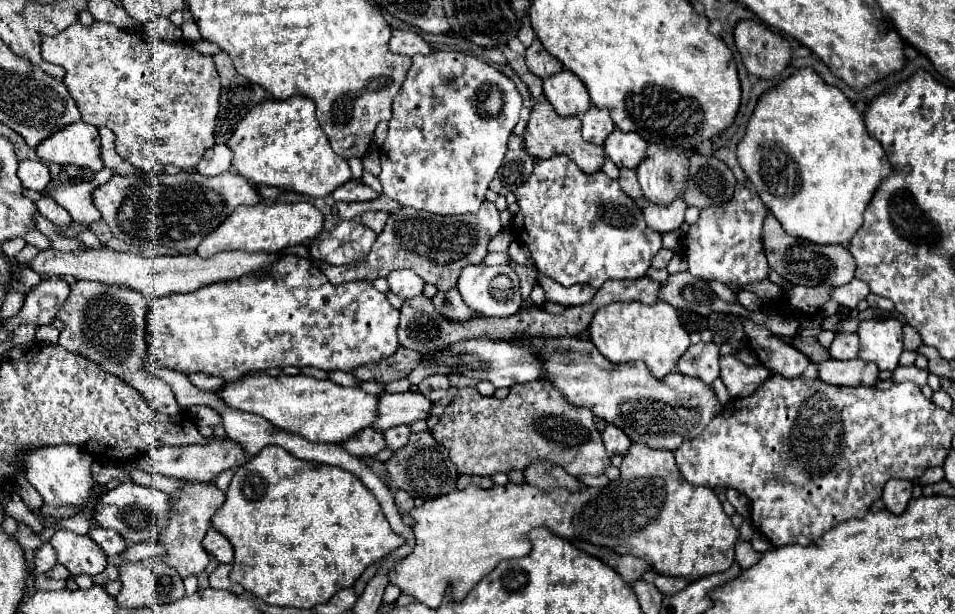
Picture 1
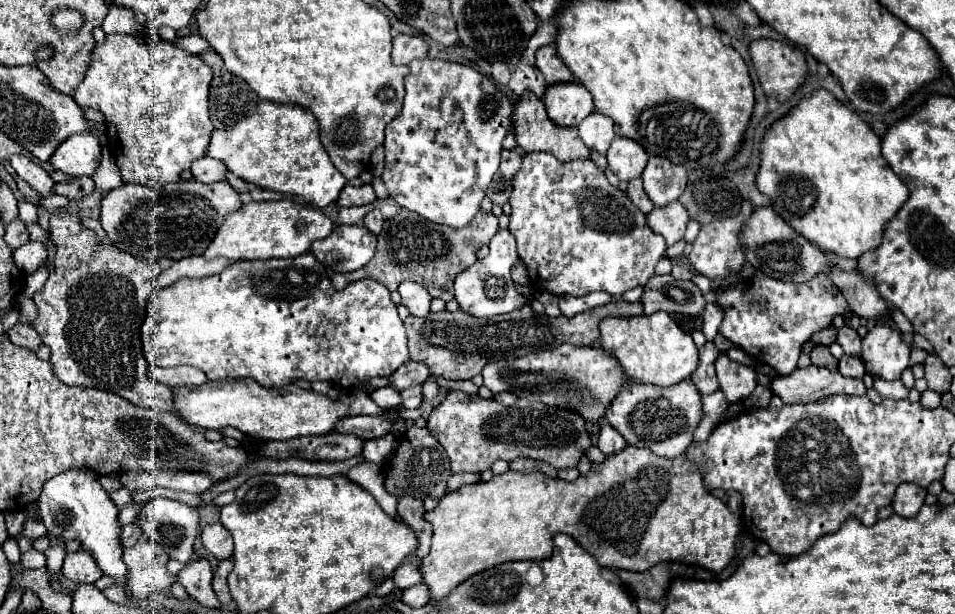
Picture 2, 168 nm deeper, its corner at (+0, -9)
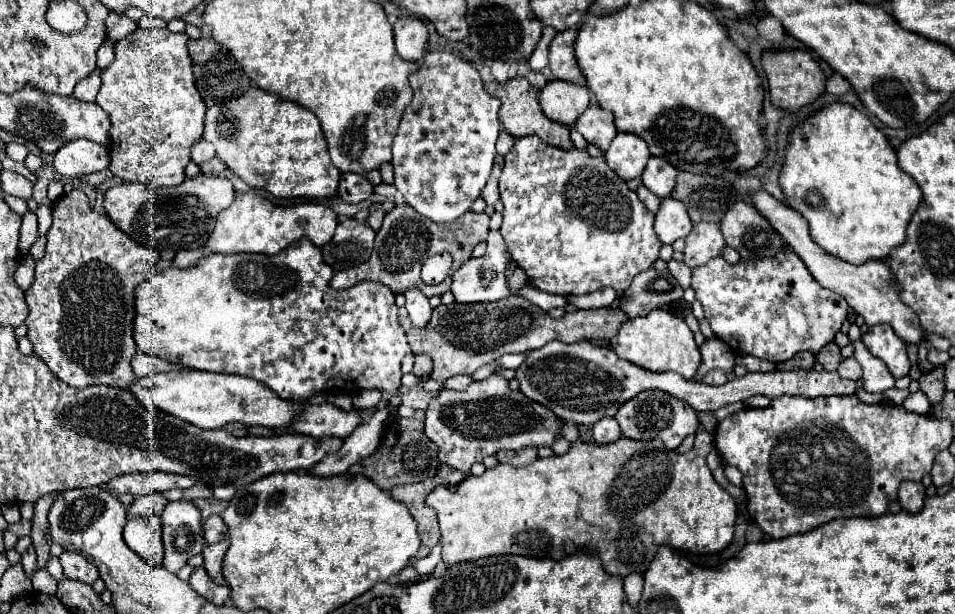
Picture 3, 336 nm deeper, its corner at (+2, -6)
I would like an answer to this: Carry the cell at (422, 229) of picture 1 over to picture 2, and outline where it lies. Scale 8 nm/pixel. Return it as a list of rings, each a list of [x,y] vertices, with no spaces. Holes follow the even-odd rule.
[[[401,210],[401,214],[385,222],[371,262],[353,274],[347,274],[347,280],[341,280],[341,272],[335,272],[331,282],[335,290],[341,290],[341,282],[345,286],[361,278],[371,278],[387,286],[387,290],[397,290],[399,282],[413,280],[421,284],[433,298],[441,298],[449,302],[455,298],[453,296],[455,276],[465,272],[477,262],[477,250],[489,244],[491,238],[497,234],[497,230],[499,230],[499,220],[493,212],[481,210],[469,226],[451,228],[443,224],[433,224],[409,210]]]

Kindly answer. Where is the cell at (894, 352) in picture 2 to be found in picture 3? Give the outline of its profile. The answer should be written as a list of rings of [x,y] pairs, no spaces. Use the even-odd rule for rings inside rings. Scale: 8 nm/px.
[[[881,323],[881,325],[875,325],[875,327],[869,327],[861,341],[865,343],[865,347],[869,349],[869,353],[877,359],[881,359],[889,373],[899,379],[899,377],[905,377],[911,369],[911,363],[909,363],[909,357],[907,357],[907,345],[905,341],[901,341],[895,331],[891,329],[891,325],[887,323]]]

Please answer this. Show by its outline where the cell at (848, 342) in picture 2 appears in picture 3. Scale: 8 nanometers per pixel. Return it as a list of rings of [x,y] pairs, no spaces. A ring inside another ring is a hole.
[[[855,341],[855,359],[861,363],[863,367],[863,389],[869,393],[883,393],[885,389],[891,389],[895,385],[893,375],[887,371],[887,367],[883,365],[883,361],[875,359],[867,347],[863,345],[863,341]]]

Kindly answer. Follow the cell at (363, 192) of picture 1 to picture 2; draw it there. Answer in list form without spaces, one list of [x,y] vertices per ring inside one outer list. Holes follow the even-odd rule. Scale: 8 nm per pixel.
[[[355,178],[345,184],[345,188],[339,194],[337,204],[339,206],[363,206],[363,204],[373,204],[375,200],[377,200],[377,196],[375,196],[371,184],[365,184],[359,178]]]

